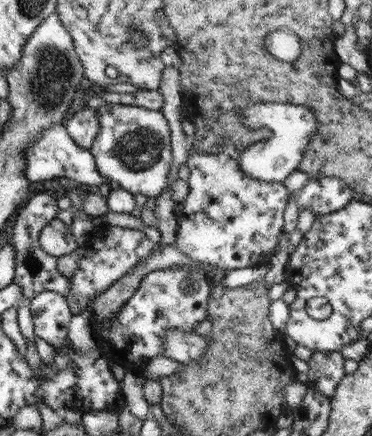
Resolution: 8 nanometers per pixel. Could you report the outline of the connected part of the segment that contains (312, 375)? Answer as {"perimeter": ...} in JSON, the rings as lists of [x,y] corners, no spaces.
{"perimeter":[[[313,352],[307,361],[306,384],[329,398],[340,378],[345,374],[342,369],[343,358],[340,352]]]}

